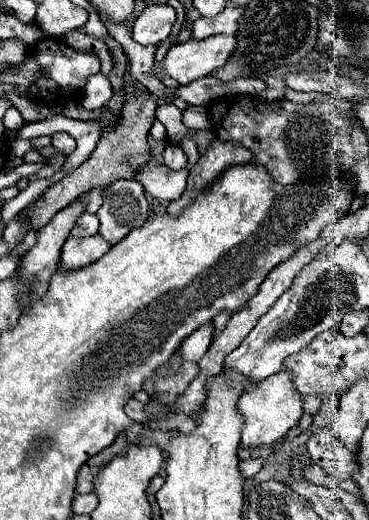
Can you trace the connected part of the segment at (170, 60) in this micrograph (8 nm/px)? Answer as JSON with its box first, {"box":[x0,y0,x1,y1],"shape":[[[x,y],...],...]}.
{"box":[155,34,235,84],"shape":[[[215,34],[205,40],[187,40],[183,44],[171,46],[161,66],[155,66],[155,74],[163,70],[179,84],[189,84],[225,66],[233,52],[235,36],[231,34]]]}

